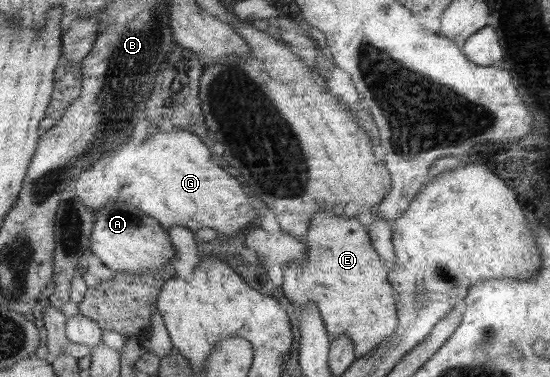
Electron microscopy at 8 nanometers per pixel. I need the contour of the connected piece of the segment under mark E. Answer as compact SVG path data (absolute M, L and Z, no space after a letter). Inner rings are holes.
M319 210L309 218L307 237L305 237L306 261L291 262L283 267L282 292L287 300L301 310L305 304L313 302L319 310L319 316L323 320L325 332L329 336L329 341L333 338L345 334L349 336L353 346L355 358L362 358L381 345L385 338L393 334L397 327L399 317L396 313L396 303L398 297L393 291L392 285L388 283L388 267L377 255L377 251L372 246L368 232L355 216L345 218L333 212L323 212Z

